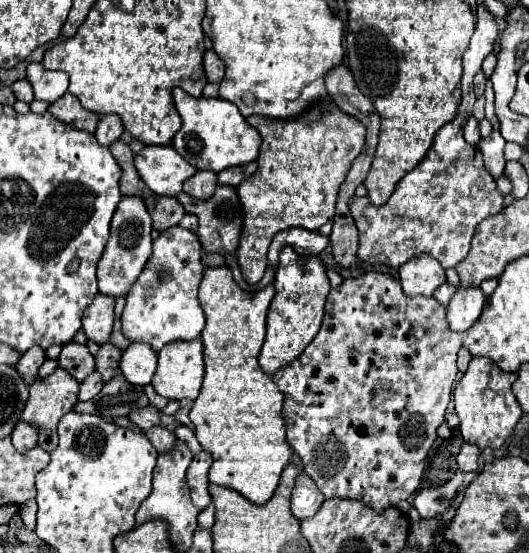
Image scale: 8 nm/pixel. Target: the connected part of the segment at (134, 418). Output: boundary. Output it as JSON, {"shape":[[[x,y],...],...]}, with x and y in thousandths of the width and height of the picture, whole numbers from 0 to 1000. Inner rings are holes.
{"shape":[[[274,734],[274,738],[251,741],[244,749],[244,759],[259,767],[267,778],[282,778],[285,770],[301,770],[301,741],[293,734]]]}

